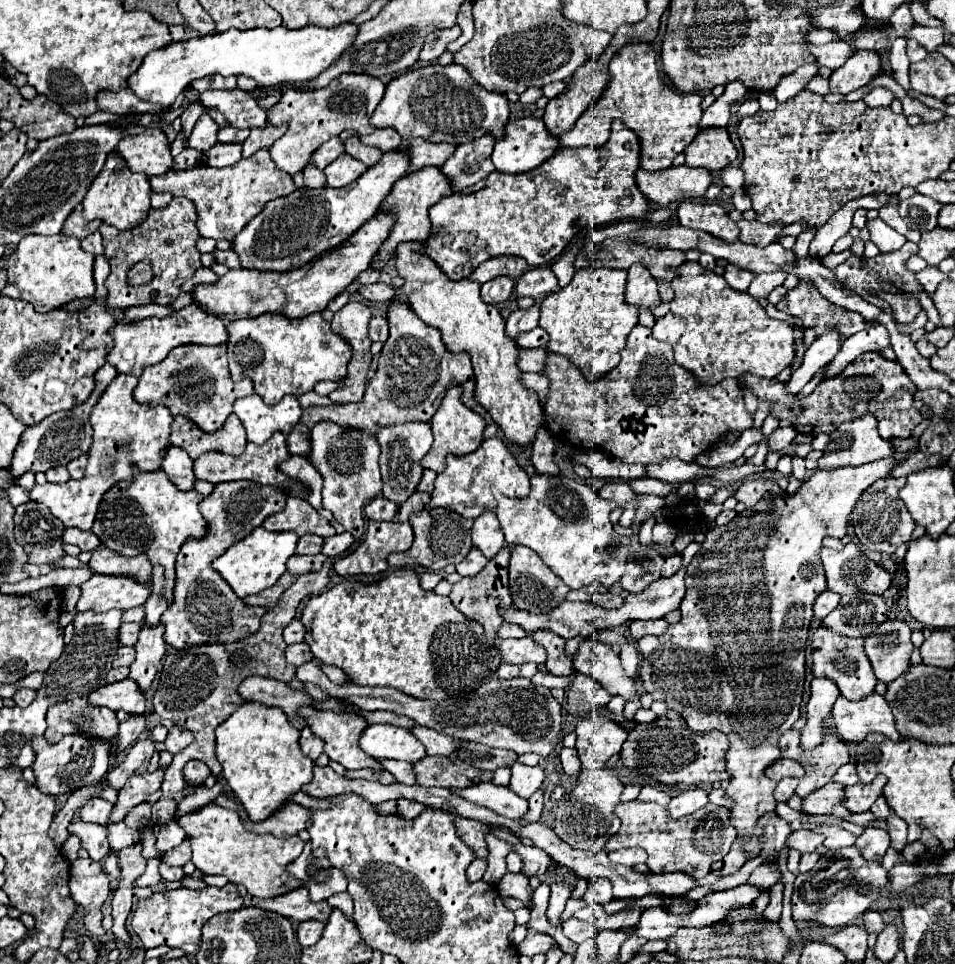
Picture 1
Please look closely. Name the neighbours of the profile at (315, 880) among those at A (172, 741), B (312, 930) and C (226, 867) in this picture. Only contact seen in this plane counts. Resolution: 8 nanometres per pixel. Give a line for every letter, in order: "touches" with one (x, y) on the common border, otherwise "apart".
A: apart
B: apart
C: touches (289, 864)

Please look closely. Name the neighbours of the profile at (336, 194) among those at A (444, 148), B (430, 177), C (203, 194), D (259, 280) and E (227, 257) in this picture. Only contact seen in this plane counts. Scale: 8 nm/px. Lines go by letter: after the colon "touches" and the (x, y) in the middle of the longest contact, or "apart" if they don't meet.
A: touches (407, 158)
B: touches (391, 190)
C: touches (262, 209)
D: touches (316, 257)
E: touches (238, 256)

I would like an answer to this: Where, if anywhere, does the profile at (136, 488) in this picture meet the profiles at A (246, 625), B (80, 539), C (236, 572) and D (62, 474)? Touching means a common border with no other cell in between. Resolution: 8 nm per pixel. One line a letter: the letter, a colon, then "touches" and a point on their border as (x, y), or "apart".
A: touches (183, 543)
B: touches (96, 535)
C: apart
D: apart

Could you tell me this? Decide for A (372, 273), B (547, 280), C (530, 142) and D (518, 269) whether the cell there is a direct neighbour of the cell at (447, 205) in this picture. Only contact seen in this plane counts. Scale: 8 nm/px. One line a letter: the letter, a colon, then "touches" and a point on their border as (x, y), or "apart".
A: apart
B: touches (541, 265)
C: touches (530, 169)
D: touches (497, 256)

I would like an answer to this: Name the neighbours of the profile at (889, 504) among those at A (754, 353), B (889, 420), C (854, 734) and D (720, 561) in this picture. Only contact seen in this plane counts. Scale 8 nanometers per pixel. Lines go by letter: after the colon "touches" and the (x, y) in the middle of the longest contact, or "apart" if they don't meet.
A: apart
B: apart
C: apart
D: touches (850, 513)

